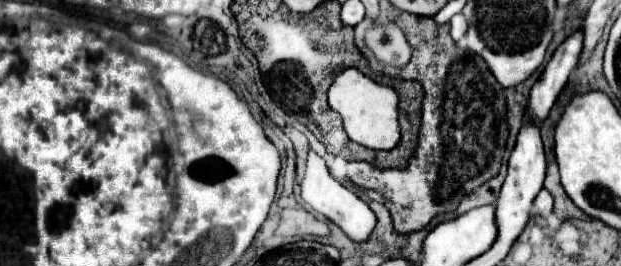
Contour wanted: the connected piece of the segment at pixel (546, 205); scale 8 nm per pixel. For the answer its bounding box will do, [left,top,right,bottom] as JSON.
[532,189,552,217]

